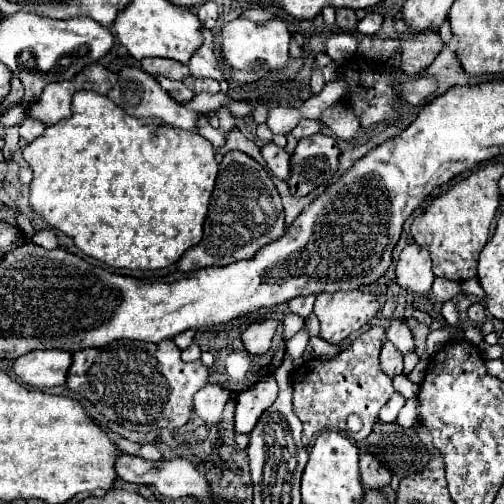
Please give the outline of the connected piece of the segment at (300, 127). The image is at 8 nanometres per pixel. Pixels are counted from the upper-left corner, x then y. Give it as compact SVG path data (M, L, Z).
M300 119L300 123L292 129L292 135L296 139L302 139L302 137L310 137L314 133L320 133L326 125L322 121L310 121L310 119Z

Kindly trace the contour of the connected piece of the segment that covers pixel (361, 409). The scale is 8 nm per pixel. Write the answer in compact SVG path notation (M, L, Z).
M372 327L370 331L356 337L350 343L350 347L338 353L336 357L332 359L310 357L294 371L292 375L294 413L304 423L304 431L302 431L304 445L310 445L312 435L322 429L334 429L346 433L348 431L346 419L350 415L358 415L362 419L362 429L356 433L350 431L350 439L360 443L370 435L374 423L378 421L380 407L394 393L392 379L388 379L378 365L378 355L380 355L384 335L386 335L384 327Z

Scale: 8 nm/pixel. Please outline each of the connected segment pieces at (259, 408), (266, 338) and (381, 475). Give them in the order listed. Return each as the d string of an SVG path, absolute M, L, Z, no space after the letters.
M273 375L258 381L252 389L238 393L238 407L234 427L238 433L250 433L256 419L276 401L278 385Z
M276 321L254 323L244 331L244 347L250 353L266 353L272 344L272 335L276 331Z
M360 455L360 479L364 485L364 491L368 489L384 489L386 485L390 485L390 475L388 471L384 471L384 467L380 467L380 463L376 463L376 459L372 459L370 455Z

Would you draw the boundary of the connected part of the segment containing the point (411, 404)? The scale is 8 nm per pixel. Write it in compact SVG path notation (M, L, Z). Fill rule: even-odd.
M408 399L408 401L404 403L404 407L400 409L400 415L398 415L396 421L400 421L402 427L414 427L414 425L418 423L418 417L416 417L416 405L418 405L416 399Z

